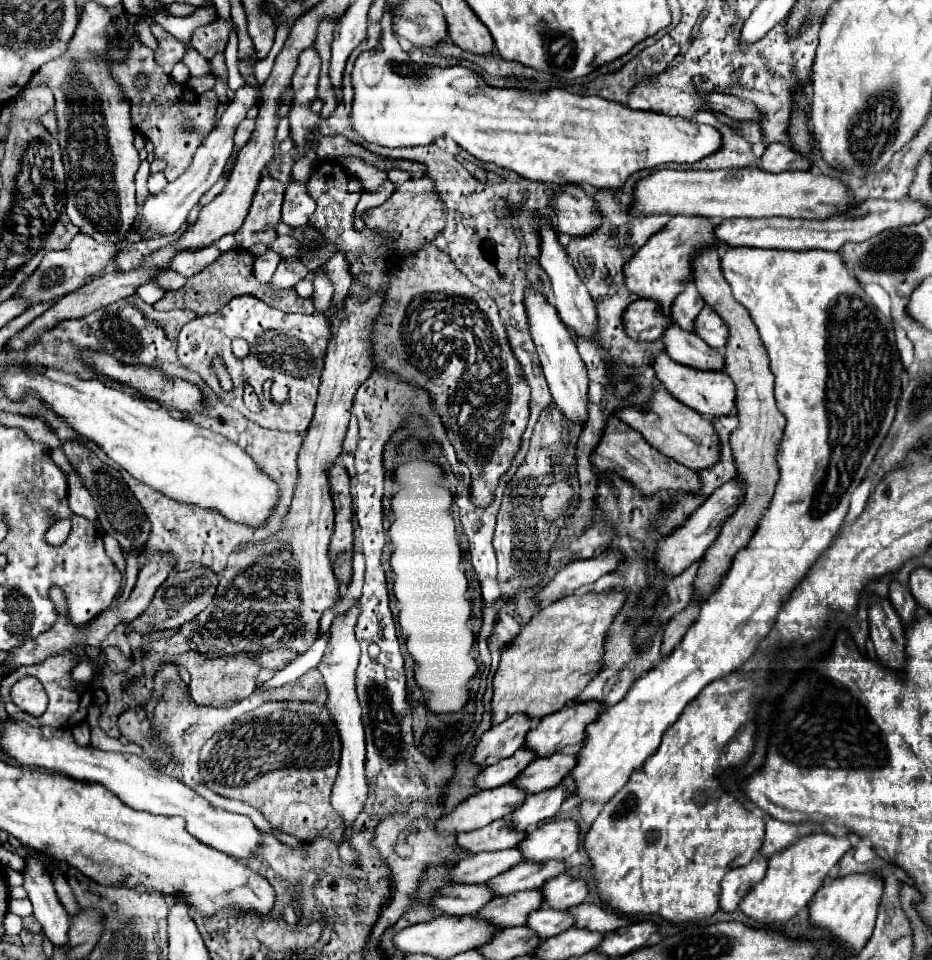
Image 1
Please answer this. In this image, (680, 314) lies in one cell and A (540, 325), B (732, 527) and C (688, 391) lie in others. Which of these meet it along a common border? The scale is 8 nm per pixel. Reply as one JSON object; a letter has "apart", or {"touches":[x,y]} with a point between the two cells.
{"A":"apart","B":{"touches":[699,293]},"C":"apart"}

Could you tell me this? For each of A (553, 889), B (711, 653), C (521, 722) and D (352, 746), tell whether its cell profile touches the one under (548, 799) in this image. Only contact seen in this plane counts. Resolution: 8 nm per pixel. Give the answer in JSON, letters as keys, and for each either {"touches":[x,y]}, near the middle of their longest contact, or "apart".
{"A":"apart","B":{"touches":[574,783]},"C":"apart","D":"apart"}

